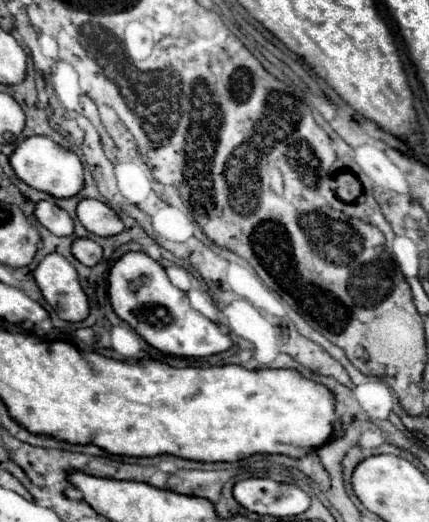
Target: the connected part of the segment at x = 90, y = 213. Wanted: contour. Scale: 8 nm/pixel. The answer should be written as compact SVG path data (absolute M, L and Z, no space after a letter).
M83 198L77 204L77 218L89 232L97 236L115 236L125 228L115 210L93 198Z

